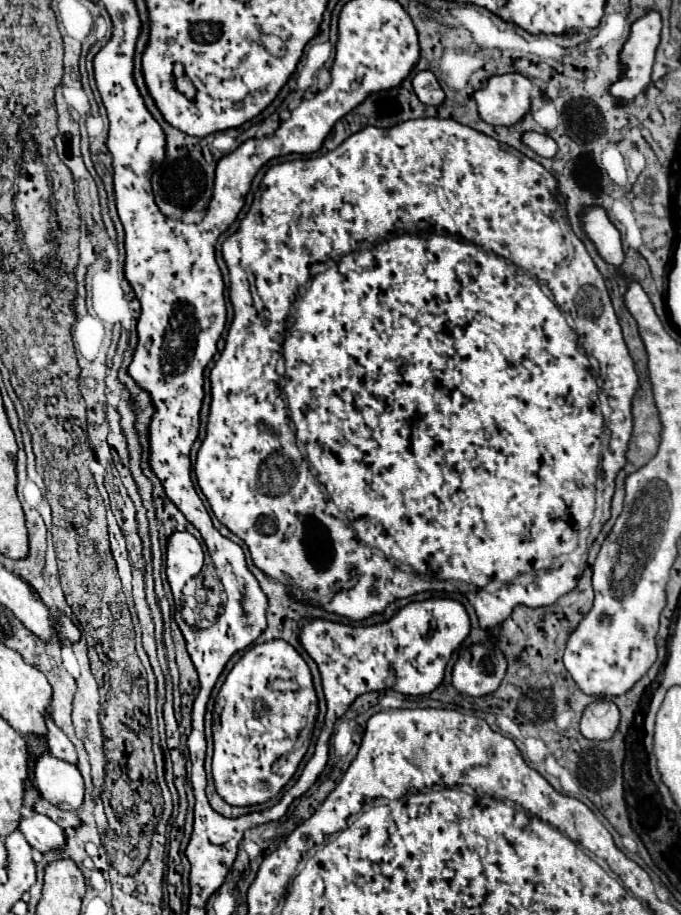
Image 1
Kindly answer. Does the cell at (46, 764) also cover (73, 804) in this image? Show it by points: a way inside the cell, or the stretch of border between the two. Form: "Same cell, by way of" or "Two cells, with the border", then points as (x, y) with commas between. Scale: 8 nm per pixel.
Same cell, by way of (59, 781)

